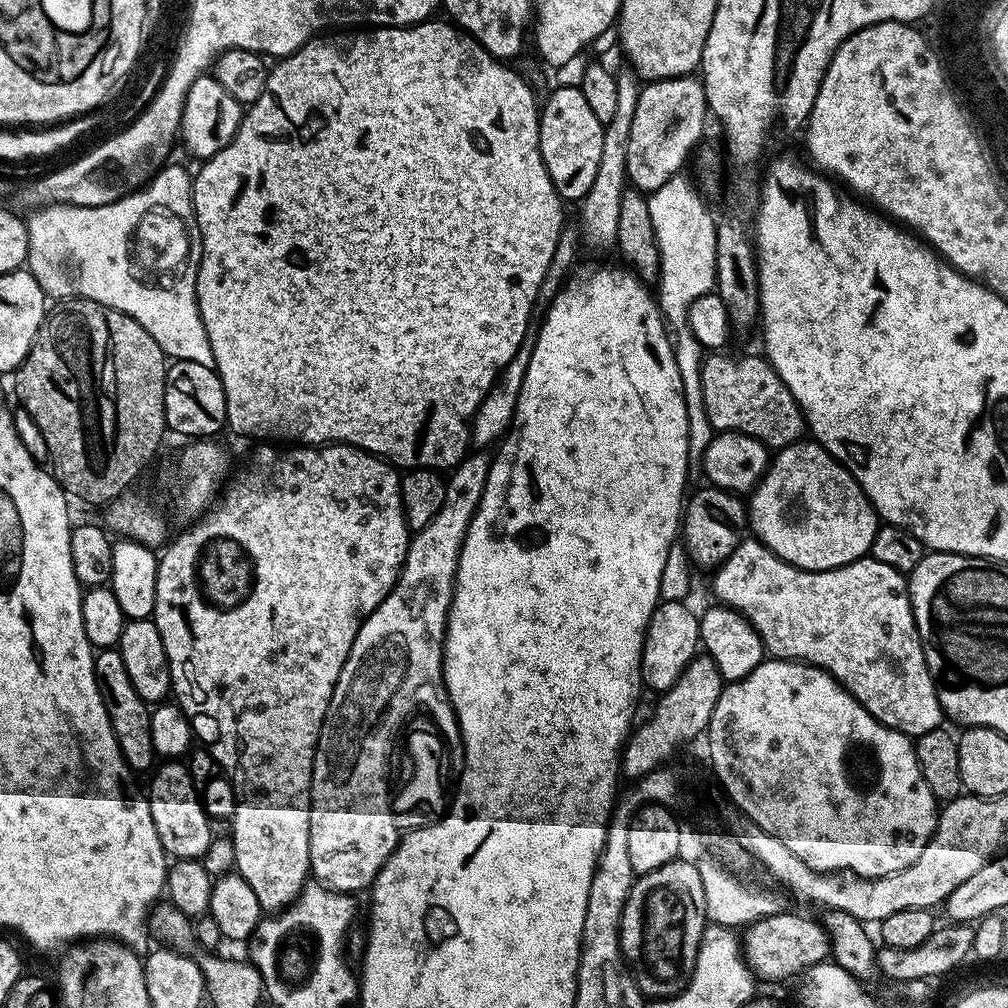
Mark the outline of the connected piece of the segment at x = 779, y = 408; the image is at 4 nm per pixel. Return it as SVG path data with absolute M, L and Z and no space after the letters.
M724 354L705 355L702 366L702 398L706 398L706 414L713 429L753 436L772 450L797 443L806 432L804 412L768 359L760 354L720 355Z

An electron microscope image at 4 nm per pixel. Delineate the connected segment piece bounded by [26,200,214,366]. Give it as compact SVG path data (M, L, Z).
M116 200L106 206L78 206L77 204L45 204L37 207L26 216L28 225L27 271L40 283L49 297L64 298L68 292L68 268L76 275L77 297L93 300L102 306L110 306L119 312L125 312L134 322L138 322L158 342L169 361L185 360L199 364L214 365L214 350L210 350L210 338L202 322L202 314L196 301L196 278L182 278L182 296L148 296L148 294L130 294L132 280L126 270L120 270L118 260L118 230L112 230L112 212L116 212Z

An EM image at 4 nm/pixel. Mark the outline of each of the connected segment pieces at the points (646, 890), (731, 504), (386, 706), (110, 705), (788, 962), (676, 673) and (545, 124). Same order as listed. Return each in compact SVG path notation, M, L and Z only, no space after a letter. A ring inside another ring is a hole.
M677 858L635 877L622 910L621 954L645 997L677 996L692 976L706 927L700 869Z
M703 486L687 497L682 508L682 547L689 561L700 568L715 570L745 539L749 527L748 509L745 501L737 493L721 488ZM684 536L684 540L683 540Z
M476 450L464 457L463 461L451 469L446 476L446 498L442 502L442 510L434 514L434 518L409 539L408 553L400 566L400 576L392 588L391 594L387 596L369 616L364 618L358 634L354 638L354 646L350 646L350 654L346 658L346 666L342 666L342 674L338 674L338 682L334 686L334 694L330 698L330 706L326 710L326 718L322 722L322 730L318 738L318 746L314 754L314 766L312 767L312 809L310 810L310 869L311 875L319 883L327 884L336 892L357 894L363 890L371 889L377 874L382 866L390 858L392 851L396 849L402 835L398 827L398 821L394 815L393 805L390 803L390 792L388 796L388 755L392 752L392 739L396 731L404 724L404 719L411 714L415 708L425 708L434 719L448 726L455 725L456 711L448 700L448 691L444 689L444 631L448 625L448 607L452 605L452 588L456 584L456 567L462 550L462 542L466 538L466 530L478 510L478 502L482 502L482 490L486 490L486 478L492 469L493 457L487 451Z
M102 648L95 653L94 659L98 690L104 699L106 714L110 718L110 726L114 730L114 738L118 738L122 758L128 763L128 767L132 769L133 773L140 774L144 771L147 773L158 760L150 738L149 705L145 704L138 694L138 690L134 690L134 682L130 682L130 674L126 674L126 662L122 662L120 651L116 648Z
M785 910L747 925L742 932L742 951L744 962L751 968L753 976L761 981L784 980L787 976L799 977L805 968L825 963L830 956L830 937L823 923L816 921L815 924L804 916L795 916L791 910Z
M663 601L657 603L648 623L644 635L644 649L640 663L640 675L643 683L648 684L656 691L663 694L678 682L682 670L691 660L696 659L700 648L700 621L697 613L687 608L688 604L681 601Z
M580 87L551 89L540 108L540 153L561 200L583 201L590 186L594 186L598 162L602 162L603 137L604 124L590 110L590 102L586 102L586 94L582 94Z

